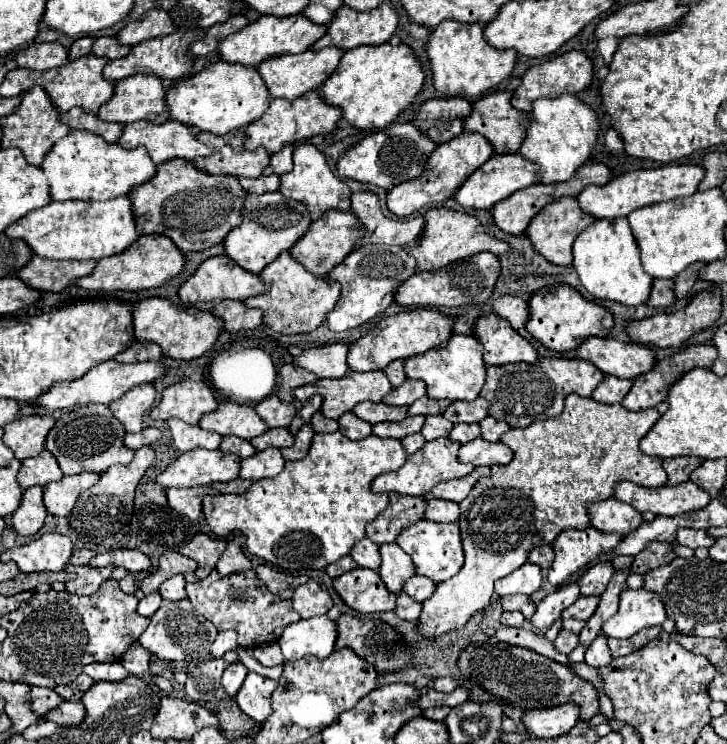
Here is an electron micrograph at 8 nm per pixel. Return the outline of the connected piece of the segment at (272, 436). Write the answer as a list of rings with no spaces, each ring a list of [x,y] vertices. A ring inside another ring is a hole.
[[[280,427],[280,429],[268,429],[266,433],[250,439],[250,443],[256,447],[256,451],[264,451],[268,447],[282,449],[282,447],[290,447],[294,443],[294,437],[288,429]]]

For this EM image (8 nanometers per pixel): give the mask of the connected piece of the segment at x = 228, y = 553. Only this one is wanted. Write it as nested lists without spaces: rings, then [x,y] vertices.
[[[240,537],[230,539],[226,551],[222,553],[220,561],[216,563],[216,571],[224,577],[224,575],[232,575],[232,573],[244,573],[248,569],[252,569],[252,561],[242,551],[242,539]]]

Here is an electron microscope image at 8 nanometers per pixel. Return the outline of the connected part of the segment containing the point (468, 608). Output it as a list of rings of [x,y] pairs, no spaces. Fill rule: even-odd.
[[[572,393],[566,397],[566,407],[558,417],[534,421],[526,429],[510,429],[506,435],[502,435],[500,441],[512,449],[514,459],[508,465],[492,465],[490,477],[482,477],[472,487],[468,497],[460,503],[458,525],[466,557],[464,567],[454,577],[438,583],[434,595],[422,603],[416,633],[424,639],[436,639],[464,627],[474,613],[490,605],[494,583],[528,561],[528,553],[532,551],[532,547],[550,545],[568,527],[588,527],[588,503],[612,497],[614,483],[632,481],[642,487],[662,487],[666,483],[662,459],[646,457],[638,449],[638,443],[666,409],[668,403],[662,401],[644,411],[628,411],[622,405],[604,405],[590,397],[584,399]]]

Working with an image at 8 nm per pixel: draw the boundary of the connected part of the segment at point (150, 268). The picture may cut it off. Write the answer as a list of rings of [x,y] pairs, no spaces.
[[[142,235],[128,247],[128,251],[122,251],[120,255],[112,255],[112,259],[100,259],[94,267],[94,271],[88,277],[78,277],[76,285],[90,291],[138,291],[138,289],[150,289],[160,287],[164,281],[176,277],[184,267],[184,253],[178,251],[176,245],[170,243],[164,235]]]

